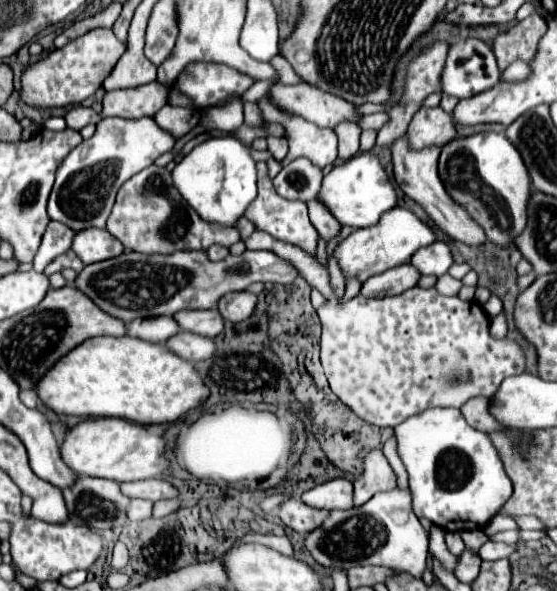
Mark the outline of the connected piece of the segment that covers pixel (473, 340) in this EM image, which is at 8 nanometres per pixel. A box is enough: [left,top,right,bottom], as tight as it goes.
[246,230,526,426]

